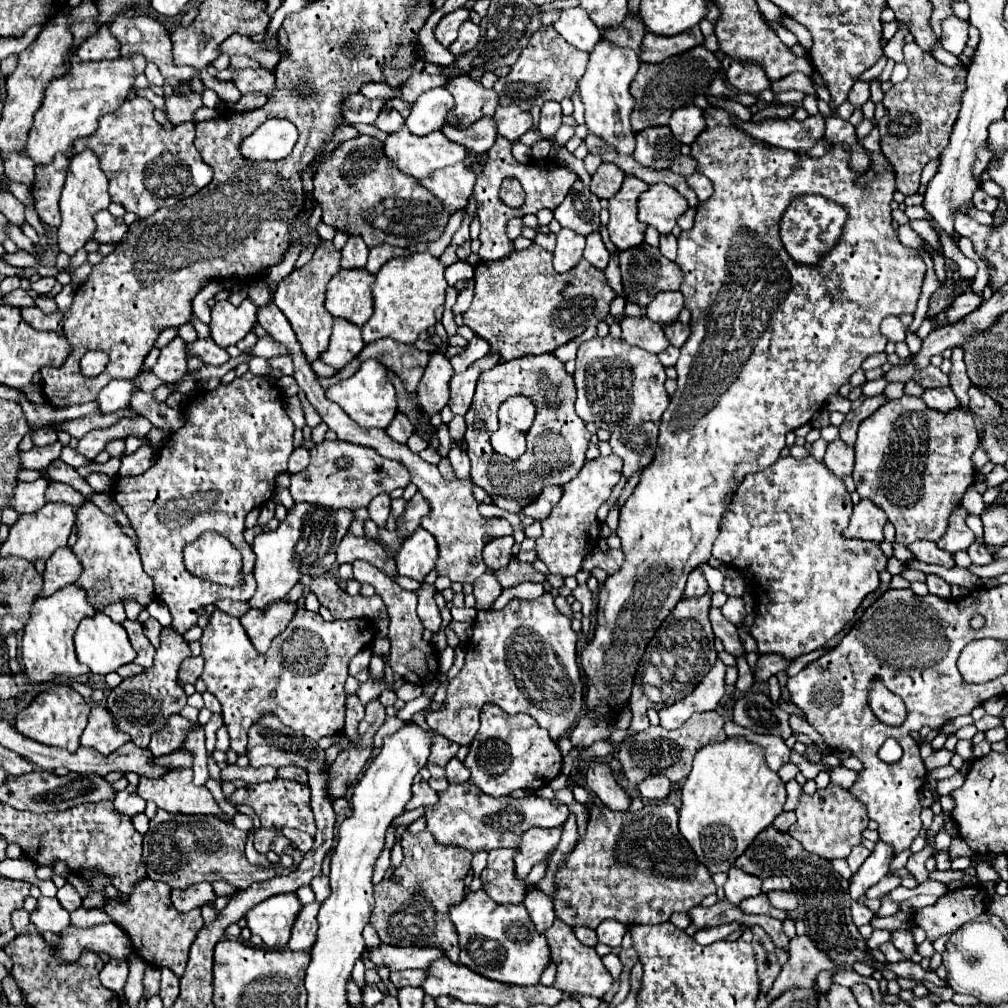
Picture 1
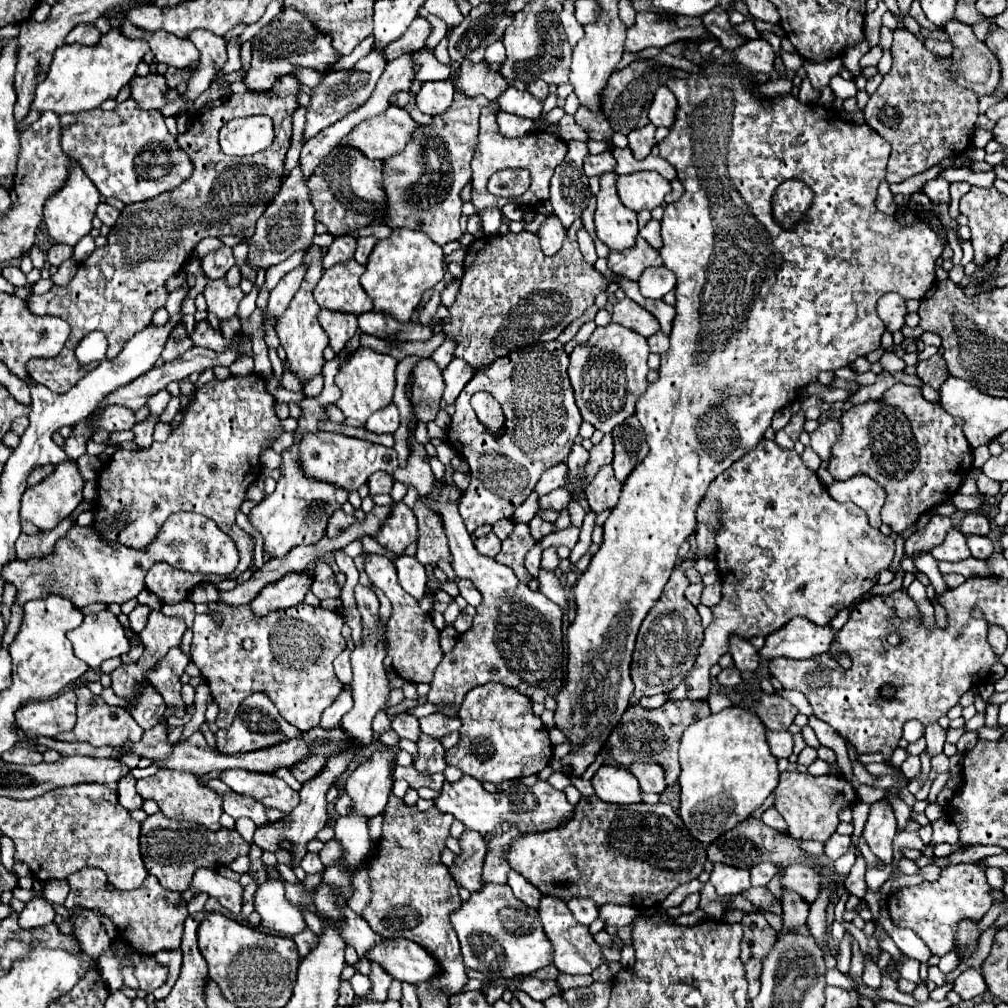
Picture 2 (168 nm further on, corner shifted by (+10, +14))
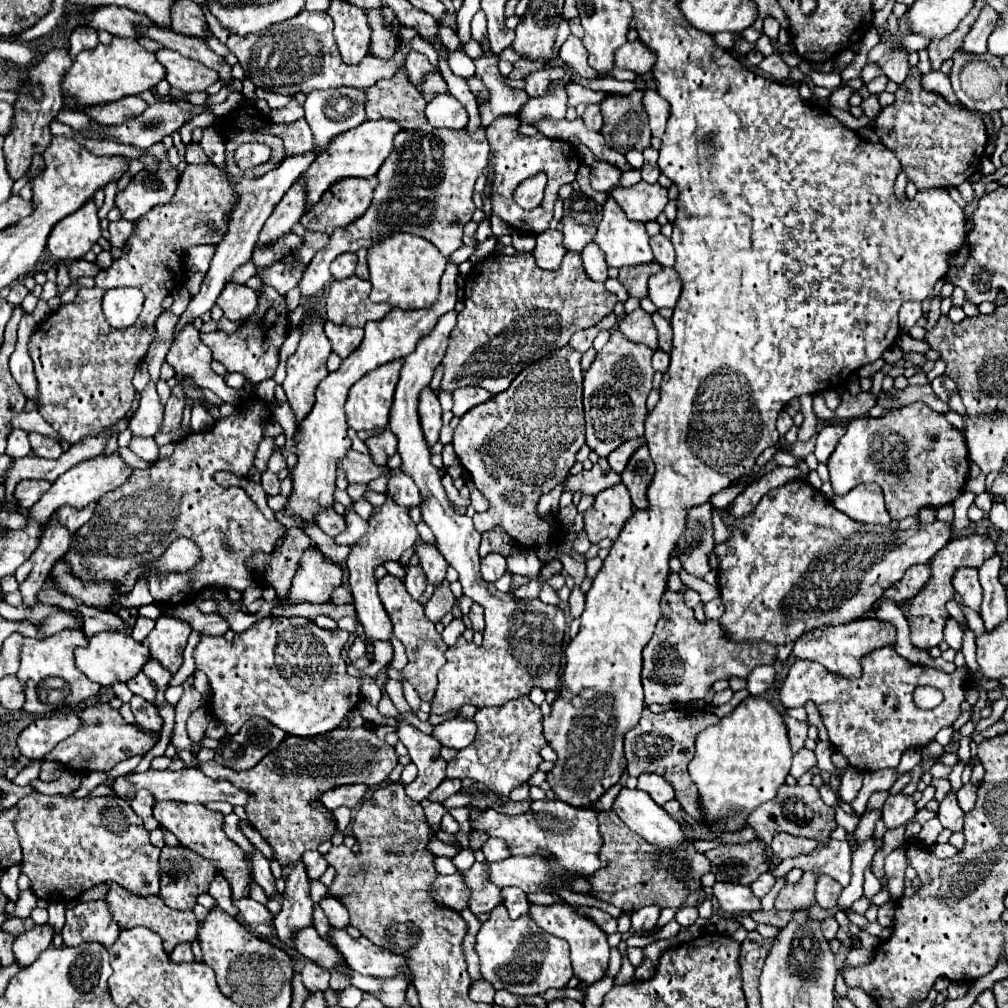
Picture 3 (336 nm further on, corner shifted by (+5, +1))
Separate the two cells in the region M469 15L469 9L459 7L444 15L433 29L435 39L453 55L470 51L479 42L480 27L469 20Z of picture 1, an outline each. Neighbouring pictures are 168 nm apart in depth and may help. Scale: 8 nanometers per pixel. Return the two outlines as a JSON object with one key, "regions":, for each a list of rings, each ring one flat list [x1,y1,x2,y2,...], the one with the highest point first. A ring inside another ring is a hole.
{"regions":[[[465,6,449,12,448,15,444,15,444,17,440,19,439,24,433,29,435,39,437,39,445,49,449,49,450,45,456,43,459,26,470,19,469,15,470,11,466,9]],[[471,20,463,22,459,26,458,37,456,37,456,43,450,45,448,49,453,55,459,55,466,51,470,51,475,48,475,44,479,42,480,27,472,23]]]}

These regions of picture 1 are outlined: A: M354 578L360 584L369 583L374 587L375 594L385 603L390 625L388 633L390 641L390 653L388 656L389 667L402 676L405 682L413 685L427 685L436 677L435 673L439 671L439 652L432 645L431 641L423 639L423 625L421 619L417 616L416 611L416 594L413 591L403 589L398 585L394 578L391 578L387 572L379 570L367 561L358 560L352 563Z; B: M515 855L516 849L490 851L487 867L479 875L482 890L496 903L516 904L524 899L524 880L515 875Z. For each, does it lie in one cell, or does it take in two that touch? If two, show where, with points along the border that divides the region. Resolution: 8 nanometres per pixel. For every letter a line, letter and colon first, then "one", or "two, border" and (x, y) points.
A: one
B: one

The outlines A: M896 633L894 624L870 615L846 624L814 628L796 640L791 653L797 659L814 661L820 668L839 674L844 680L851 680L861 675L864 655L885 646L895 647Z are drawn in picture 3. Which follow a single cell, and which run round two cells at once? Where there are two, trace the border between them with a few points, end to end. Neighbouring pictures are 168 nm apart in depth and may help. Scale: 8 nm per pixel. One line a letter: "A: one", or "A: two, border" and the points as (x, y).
A: one

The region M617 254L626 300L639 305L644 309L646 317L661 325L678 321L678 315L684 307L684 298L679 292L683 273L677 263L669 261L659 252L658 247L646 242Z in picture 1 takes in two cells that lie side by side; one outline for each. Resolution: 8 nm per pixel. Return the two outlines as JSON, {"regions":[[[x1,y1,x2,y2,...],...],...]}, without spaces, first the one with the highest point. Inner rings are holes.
{"regions":[[[643,242,639,247,633,247,623,252,617,252,622,285,626,294,626,300,636,303,641,308,647,308,647,304,661,291,679,291,683,273,677,263,669,261,658,247,653,247]],[[661,291,644,308,644,314,649,319,665,325,678,321,678,315,684,307,683,294,679,291]]]}

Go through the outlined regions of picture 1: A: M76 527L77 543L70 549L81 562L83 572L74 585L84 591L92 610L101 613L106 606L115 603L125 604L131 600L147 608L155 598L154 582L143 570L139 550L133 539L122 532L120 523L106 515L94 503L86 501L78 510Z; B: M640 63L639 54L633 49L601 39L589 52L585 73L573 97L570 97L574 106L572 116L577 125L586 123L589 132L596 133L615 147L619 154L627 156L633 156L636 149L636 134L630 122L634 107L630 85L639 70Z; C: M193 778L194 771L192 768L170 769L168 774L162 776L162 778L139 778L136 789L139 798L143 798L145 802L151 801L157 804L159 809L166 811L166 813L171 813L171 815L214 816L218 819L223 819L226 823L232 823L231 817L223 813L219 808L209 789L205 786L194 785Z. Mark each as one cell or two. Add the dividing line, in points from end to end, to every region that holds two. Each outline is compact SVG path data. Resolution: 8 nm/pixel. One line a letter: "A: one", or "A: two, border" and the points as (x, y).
A: one
B: two, border (578, 89), (577, 91), (584, 108), (584, 122)
C: one

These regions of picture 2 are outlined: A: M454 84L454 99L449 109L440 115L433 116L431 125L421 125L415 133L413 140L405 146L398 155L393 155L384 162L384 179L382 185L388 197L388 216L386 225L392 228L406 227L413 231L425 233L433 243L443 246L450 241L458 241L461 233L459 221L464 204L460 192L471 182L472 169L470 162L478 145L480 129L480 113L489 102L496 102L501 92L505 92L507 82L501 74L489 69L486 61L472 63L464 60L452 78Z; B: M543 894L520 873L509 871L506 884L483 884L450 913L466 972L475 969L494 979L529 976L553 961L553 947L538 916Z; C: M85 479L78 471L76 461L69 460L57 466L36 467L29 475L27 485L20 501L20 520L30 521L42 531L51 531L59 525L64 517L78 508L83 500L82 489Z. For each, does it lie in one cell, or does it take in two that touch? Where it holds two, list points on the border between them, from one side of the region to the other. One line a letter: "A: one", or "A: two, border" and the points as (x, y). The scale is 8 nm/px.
A: two, border (455, 91), (458, 90), (467, 96), (483, 95), (489, 101)
B: two, border (506, 883), (515, 896), (537, 909)
C: two, border (55, 466), (50, 474), (28, 487)

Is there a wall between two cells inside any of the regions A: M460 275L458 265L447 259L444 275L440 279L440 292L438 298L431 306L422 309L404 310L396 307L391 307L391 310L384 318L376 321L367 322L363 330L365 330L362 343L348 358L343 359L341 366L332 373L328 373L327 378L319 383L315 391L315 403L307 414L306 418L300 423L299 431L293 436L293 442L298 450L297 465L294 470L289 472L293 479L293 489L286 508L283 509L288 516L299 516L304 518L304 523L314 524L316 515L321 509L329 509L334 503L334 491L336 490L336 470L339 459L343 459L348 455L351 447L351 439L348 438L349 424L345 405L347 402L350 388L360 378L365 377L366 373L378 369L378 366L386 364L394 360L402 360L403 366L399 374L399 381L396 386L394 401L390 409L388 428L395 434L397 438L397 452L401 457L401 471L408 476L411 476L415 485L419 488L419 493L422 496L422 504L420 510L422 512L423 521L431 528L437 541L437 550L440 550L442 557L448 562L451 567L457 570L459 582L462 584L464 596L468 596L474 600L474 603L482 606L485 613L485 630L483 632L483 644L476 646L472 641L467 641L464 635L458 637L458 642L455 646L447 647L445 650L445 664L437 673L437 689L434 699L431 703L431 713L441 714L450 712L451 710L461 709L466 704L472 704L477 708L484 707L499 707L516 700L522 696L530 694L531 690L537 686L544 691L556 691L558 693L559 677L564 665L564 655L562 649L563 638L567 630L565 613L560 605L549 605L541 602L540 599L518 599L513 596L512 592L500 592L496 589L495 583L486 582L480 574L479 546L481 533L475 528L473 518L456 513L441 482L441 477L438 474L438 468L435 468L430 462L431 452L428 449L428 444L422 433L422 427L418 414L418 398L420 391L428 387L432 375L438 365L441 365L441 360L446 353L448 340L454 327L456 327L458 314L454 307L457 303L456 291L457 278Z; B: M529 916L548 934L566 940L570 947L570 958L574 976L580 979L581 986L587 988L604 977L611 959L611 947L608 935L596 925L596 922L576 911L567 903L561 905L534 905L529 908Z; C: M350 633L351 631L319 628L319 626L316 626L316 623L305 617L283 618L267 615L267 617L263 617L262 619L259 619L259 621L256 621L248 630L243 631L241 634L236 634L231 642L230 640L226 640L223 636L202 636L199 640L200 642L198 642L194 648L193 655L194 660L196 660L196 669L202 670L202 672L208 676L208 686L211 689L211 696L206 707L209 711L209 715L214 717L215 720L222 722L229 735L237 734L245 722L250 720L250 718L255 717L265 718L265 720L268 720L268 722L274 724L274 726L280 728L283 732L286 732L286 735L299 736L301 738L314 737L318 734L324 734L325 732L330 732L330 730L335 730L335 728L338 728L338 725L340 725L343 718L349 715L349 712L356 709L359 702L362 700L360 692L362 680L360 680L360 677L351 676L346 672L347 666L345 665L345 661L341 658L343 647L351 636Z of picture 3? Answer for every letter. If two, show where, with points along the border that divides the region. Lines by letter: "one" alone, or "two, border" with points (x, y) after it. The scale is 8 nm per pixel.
A: two, border (453, 310), (451, 309), (444, 313), (429, 332), (415, 345), (413, 352), (401, 359)
B: one
C: one

